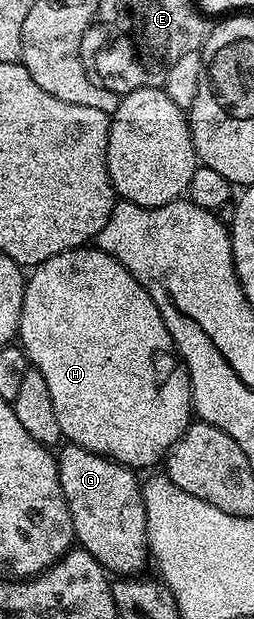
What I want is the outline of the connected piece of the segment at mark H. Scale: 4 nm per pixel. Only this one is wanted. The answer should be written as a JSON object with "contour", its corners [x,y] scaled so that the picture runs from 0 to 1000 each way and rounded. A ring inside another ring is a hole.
{"contour":[[[331,397],[291,401],[268,407],[224,410],[193,417],[169,426],[134,428],[138,439],[102,447],[91,460],[91,493],[83,494],[83,514],[67,538],[71,554],[102,570],[102,578],[177,611],[177,624],[193,624],[193,643],[209,643],[209,669],[224,669],[224,688],[240,688],[252,712],[319,721],[386,737],[421,737],[465,750],[488,750],[496,756],[551,759],[610,750],[654,738],[661,727],[685,724],[713,701],[760,679],[760,654],[752,651],[752,614],[736,609],[736,593],[705,578],[705,569],[689,562],[681,546],[650,527],[650,520],[626,506],[626,496],[587,481],[587,475],[476,430],[476,423],[449,420],[429,410],[413,410],[386,397]]]}

